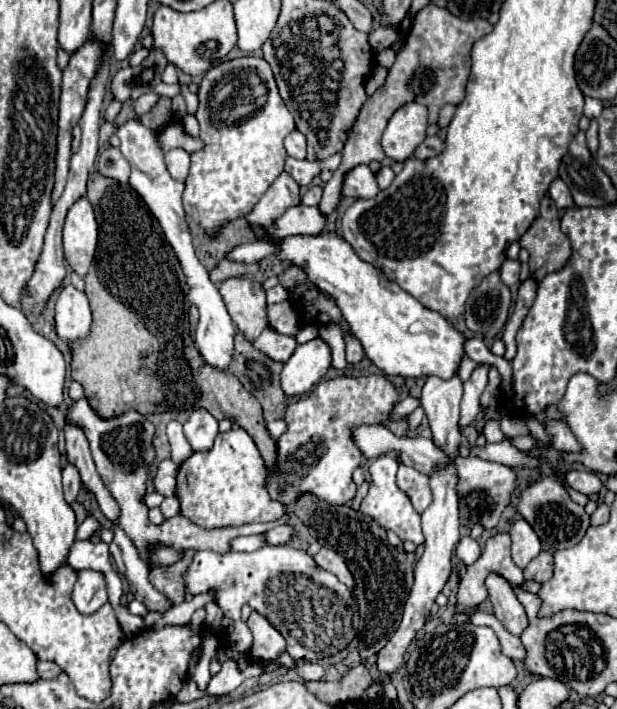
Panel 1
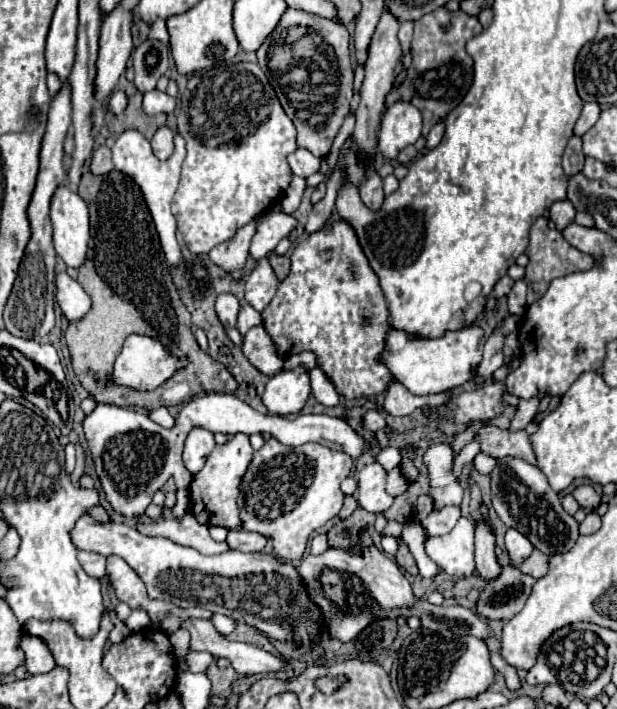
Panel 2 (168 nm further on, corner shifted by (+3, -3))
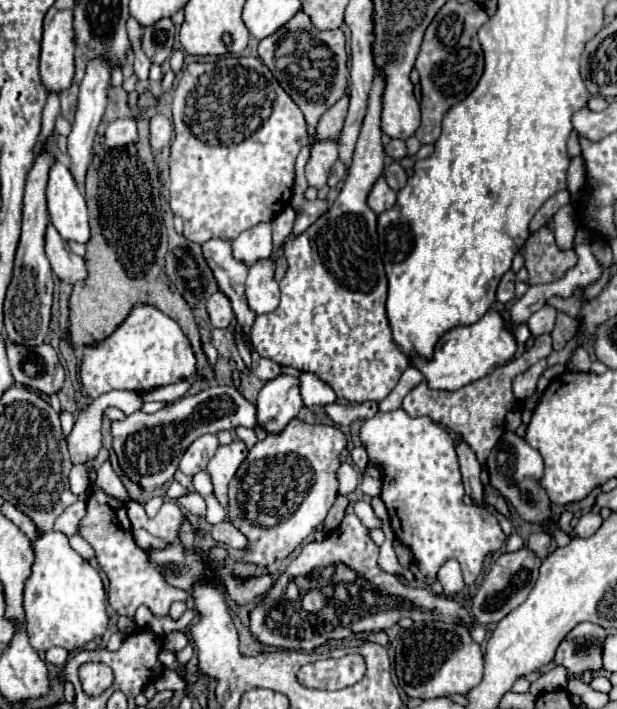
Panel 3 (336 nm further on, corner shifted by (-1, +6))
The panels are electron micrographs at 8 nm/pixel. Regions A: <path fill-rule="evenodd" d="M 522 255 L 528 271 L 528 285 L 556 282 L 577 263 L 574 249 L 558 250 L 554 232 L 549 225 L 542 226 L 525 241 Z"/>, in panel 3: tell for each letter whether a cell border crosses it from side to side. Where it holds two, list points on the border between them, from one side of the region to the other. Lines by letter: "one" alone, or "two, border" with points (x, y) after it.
A: one

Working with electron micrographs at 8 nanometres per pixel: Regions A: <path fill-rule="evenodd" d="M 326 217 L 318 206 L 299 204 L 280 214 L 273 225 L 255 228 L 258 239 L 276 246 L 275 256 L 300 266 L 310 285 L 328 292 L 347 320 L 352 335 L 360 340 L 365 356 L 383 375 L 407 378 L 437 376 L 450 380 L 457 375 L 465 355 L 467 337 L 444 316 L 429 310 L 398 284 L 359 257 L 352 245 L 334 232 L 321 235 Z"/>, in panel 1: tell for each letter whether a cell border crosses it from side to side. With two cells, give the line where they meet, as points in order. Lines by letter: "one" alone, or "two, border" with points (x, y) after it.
A: two, border (273, 225), (271, 234), (278, 238), (300, 234), (320, 235)

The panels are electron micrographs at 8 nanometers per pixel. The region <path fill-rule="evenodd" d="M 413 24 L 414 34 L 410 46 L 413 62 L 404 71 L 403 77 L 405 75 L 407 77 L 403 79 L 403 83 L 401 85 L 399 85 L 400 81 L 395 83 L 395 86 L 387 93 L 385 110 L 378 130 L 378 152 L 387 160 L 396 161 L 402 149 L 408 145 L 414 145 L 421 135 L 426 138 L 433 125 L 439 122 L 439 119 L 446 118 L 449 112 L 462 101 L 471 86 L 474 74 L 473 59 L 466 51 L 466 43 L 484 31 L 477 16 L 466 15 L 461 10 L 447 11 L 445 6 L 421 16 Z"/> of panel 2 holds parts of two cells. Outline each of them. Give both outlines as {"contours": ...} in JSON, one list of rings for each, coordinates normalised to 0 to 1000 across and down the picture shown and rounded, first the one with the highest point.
{"contours":[[[[721,8],[682,23],[669,34],[671,48],[665,65],[669,87],[655,100],[653,109],[660,109],[653,111],[653,117],[640,117],[627,131],[624,154],[640,144],[666,145],[676,151],[684,159],[684,190],[690,195],[702,176],[712,172],[712,168],[723,166],[760,127],[767,113],[768,90],[755,72],[755,61],[781,47],[784,39],[773,23],[755,21],[747,14],[724,16]]],[[[658,144],[626,152],[613,183],[613,214],[627,226],[643,226],[652,210],[671,205],[684,190],[684,159]]]]}

